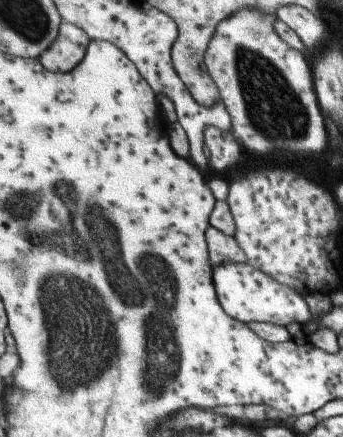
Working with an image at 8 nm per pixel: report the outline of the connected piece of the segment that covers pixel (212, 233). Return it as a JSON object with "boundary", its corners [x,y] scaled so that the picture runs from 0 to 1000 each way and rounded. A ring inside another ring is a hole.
{"boundary":[[[612,515],[601,522],[601,545],[621,611],[641,609],[665,595],[688,600],[688,604],[723,602],[723,590],[717,590],[700,558],[691,556],[688,542],[665,540],[665,535],[653,535],[644,526]]]}

